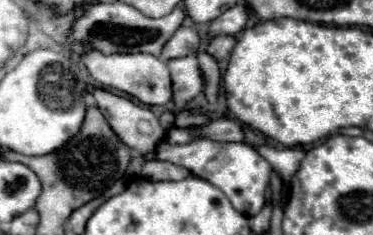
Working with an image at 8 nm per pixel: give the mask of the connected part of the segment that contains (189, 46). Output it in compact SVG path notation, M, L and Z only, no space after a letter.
M179 27L173 33L173 37L165 43L161 51L161 59L169 61L169 59L185 57L185 55L195 55L197 49L199 49L199 35L189 27Z

